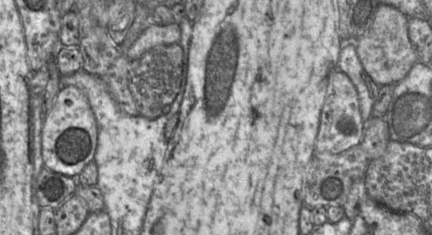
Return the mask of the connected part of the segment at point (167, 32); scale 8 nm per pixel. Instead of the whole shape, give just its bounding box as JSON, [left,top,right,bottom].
[126,22,181,60]

